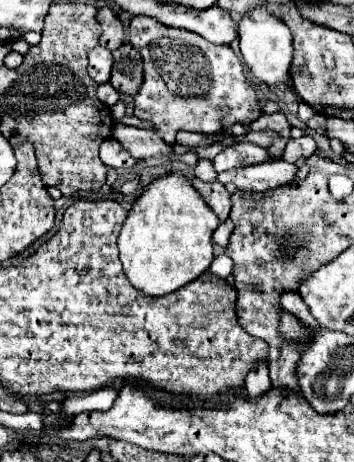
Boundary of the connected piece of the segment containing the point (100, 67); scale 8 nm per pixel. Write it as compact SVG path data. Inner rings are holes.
M96 46L88 52L88 74L94 82L108 82L108 72L112 70L112 52L108 48Z

